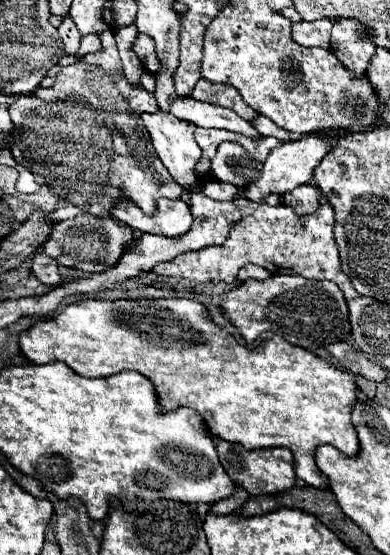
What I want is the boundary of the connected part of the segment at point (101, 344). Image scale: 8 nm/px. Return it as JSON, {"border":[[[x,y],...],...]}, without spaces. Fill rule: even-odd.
{"border":[[[84,298],[76,304],[66,306],[60,316],[52,320],[40,320],[36,326],[22,332],[20,348],[24,356],[34,364],[50,364],[60,360],[68,364],[76,374],[86,378],[104,378],[122,370],[136,370],[152,380],[160,398],[160,406],[164,410],[174,410],[178,406],[196,408],[206,420],[212,434],[228,442],[238,442],[248,450],[274,446],[290,448],[296,460],[296,476],[306,480],[310,486],[328,488],[328,478],[316,466],[316,448],[330,444],[350,458],[358,456],[360,452],[360,440],[352,424],[352,408],[356,406],[360,394],[354,376],[350,372],[338,370],[328,360],[322,360],[300,346],[292,346],[280,336],[264,340],[252,350],[240,346],[230,334],[208,322],[204,312],[198,310],[206,308],[198,300],[186,298],[114,302]],[[178,330],[186,332],[188,340],[178,338]]]}

